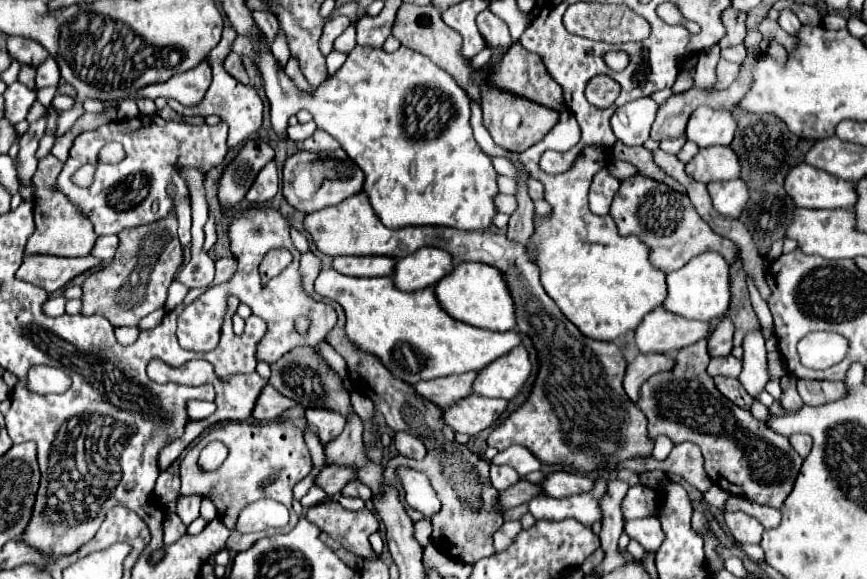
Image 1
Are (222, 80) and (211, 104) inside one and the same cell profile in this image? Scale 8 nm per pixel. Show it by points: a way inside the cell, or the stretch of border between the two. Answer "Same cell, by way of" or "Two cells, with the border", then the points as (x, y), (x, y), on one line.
Same cell, by way of (213, 92)

